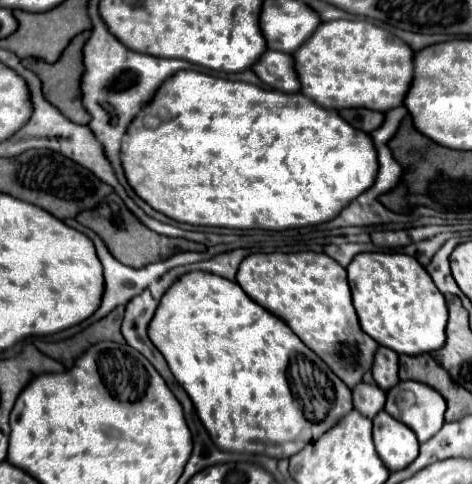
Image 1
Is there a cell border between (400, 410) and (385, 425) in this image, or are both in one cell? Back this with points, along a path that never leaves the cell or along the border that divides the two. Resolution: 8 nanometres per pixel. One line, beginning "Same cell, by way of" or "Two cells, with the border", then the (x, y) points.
Two cells, with the border (384, 409), (395, 420), (400, 420), (409, 428), (412, 428), (420, 444)

